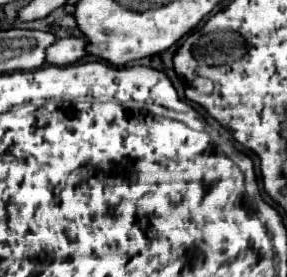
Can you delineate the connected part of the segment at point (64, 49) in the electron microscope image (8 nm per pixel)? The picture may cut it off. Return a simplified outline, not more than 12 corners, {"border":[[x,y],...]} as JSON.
{"border":[[61,38],[47,64],[67,66],[89,52],[85,38]]}

